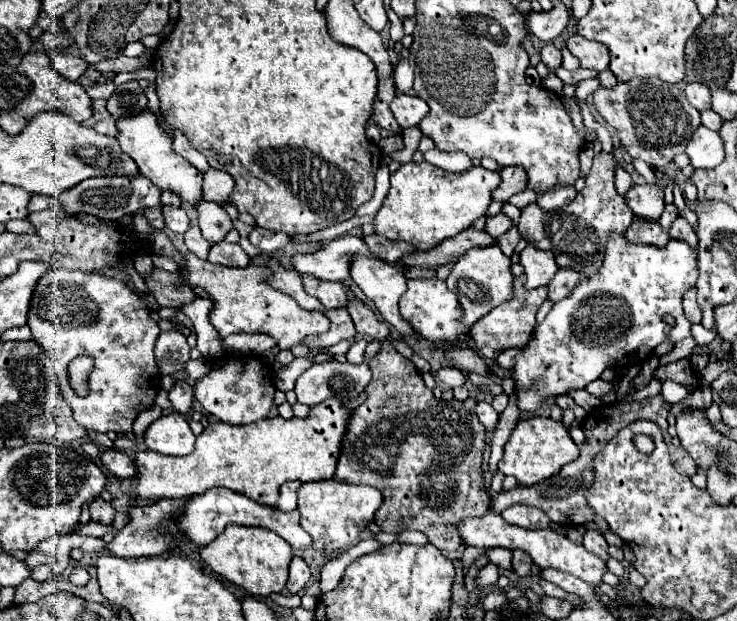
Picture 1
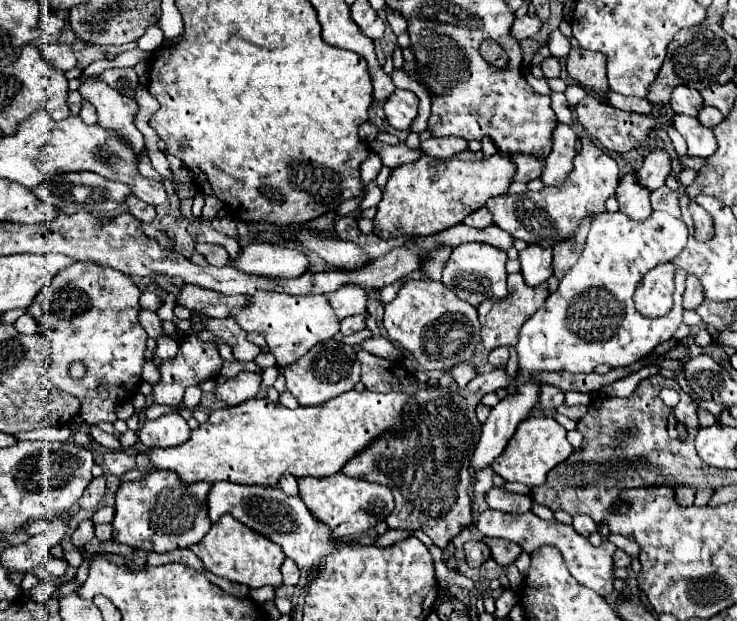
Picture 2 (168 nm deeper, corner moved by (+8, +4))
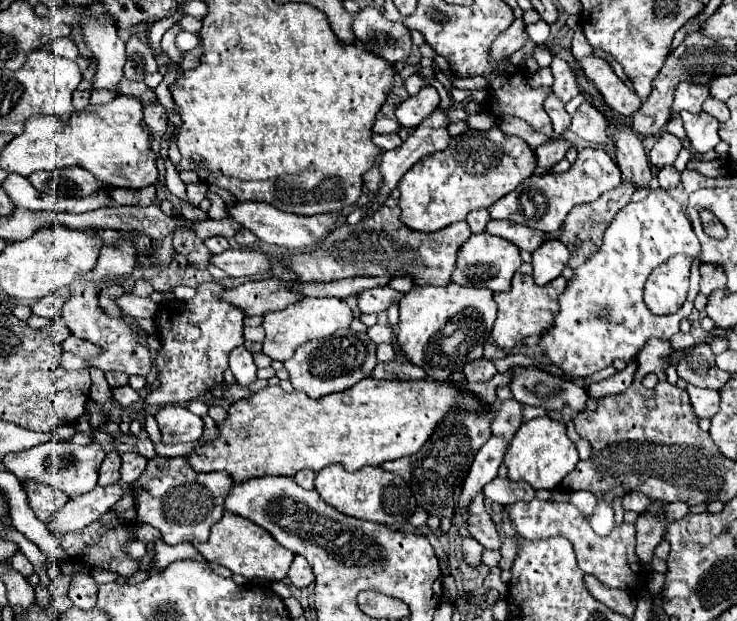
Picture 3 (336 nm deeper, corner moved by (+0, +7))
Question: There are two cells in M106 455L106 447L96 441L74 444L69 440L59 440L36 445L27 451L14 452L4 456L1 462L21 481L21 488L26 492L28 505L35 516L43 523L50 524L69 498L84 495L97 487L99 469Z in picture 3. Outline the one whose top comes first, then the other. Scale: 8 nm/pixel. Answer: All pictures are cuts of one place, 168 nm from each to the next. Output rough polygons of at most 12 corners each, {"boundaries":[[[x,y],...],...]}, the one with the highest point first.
{"boundaries":[[[59,440],[4,456],[6,470],[68,498],[97,487],[106,447]],[[35,480],[21,482],[28,505],[50,524],[68,494]]]}

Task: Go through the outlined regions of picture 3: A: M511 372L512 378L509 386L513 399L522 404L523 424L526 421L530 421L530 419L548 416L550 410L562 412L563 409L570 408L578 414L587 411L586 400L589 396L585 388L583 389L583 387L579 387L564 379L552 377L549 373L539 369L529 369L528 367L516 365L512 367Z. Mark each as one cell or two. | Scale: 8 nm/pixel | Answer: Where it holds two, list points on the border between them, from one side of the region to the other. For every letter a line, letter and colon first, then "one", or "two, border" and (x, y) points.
A: two, border (521, 403), (544, 406), (549, 410)

